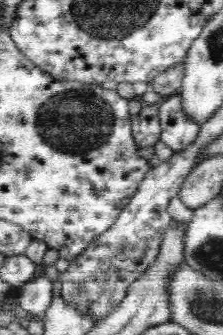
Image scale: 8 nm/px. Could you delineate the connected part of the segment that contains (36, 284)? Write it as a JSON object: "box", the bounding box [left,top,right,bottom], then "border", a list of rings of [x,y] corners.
{"box":[18,276,53,316],"border":[[[46,276],[34,278],[20,288],[18,304],[28,315],[42,316],[50,308],[53,301],[52,282]]]}

